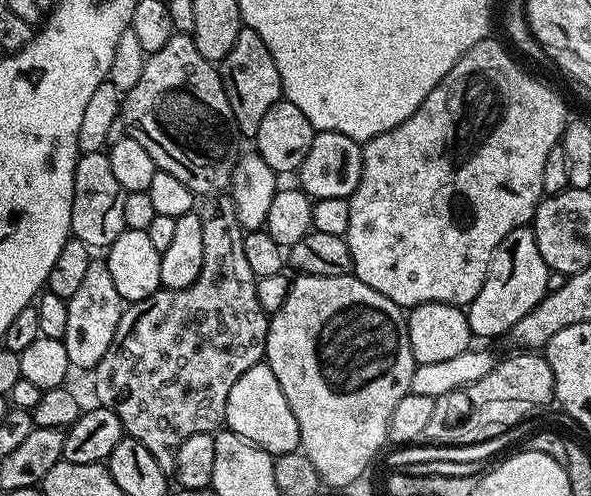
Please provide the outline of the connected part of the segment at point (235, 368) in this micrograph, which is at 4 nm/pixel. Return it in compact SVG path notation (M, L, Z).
M230 193L208 194L198 203L197 213L201 220L201 237L205 244L205 256L201 264L201 272L197 272L197 280L193 280L193 284L189 284L189 288L160 289L158 292L150 294L145 300L130 303L124 309L121 320L117 324L117 332L113 336L105 356L101 356L101 360L95 365L93 371L95 394L99 397L96 398L98 405L117 412L124 431L141 444L145 444L145 448L149 448L149 452L155 457L157 464L161 464L161 468L169 476L175 473L177 448L181 448L181 444L185 444L185 440L189 440L189 436L209 434L218 431L224 425L225 404L229 400L229 391L232 390L233 384L237 384L237 380L241 380L241 376L245 376L245 372L249 372L249 368L260 365L267 352L269 315L266 310L261 308L261 304L257 300L257 292L255 291L257 279L253 268L249 268L249 259L245 257L245 240L243 239L245 231L241 220L237 220L237 204L231 199Z

